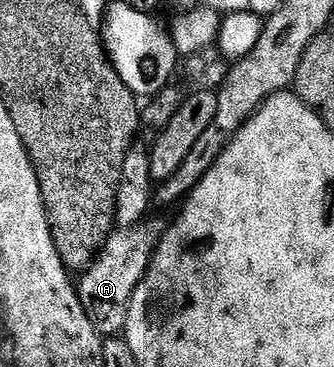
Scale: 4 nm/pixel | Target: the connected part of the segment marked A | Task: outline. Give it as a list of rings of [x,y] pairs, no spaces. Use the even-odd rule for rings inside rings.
[[[147,218],[137,228],[118,228],[102,244],[100,251],[90,262],[89,268],[77,277],[78,297],[96,329],[103,338],[114,338],[125,333],[128,310],[134,292],[140,286],[144,274],[150,268],[154,251],[168,227],[167,221]]]

